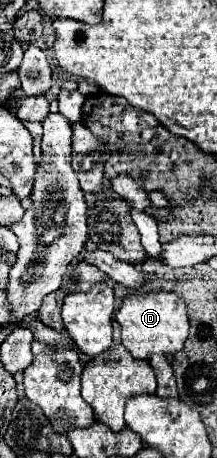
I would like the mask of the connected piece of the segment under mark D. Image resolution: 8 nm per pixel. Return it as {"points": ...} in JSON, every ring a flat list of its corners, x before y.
{"points":[[149,292,149,294,127,294,121,308,115,312,115,320,121,324,123,346,139,360,147,360,151,354,175,354,183,348,189,334,187,308,181,296,175,292]]}

